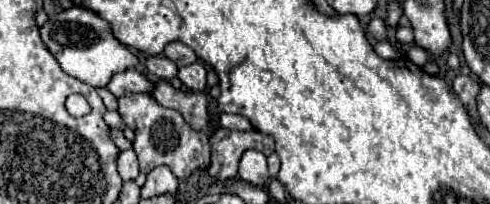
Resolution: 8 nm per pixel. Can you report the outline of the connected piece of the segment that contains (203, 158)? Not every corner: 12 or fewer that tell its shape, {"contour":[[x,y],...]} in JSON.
{"contour":[[151,95],[119,97],[141,173],[209,165],[209,135]]}

